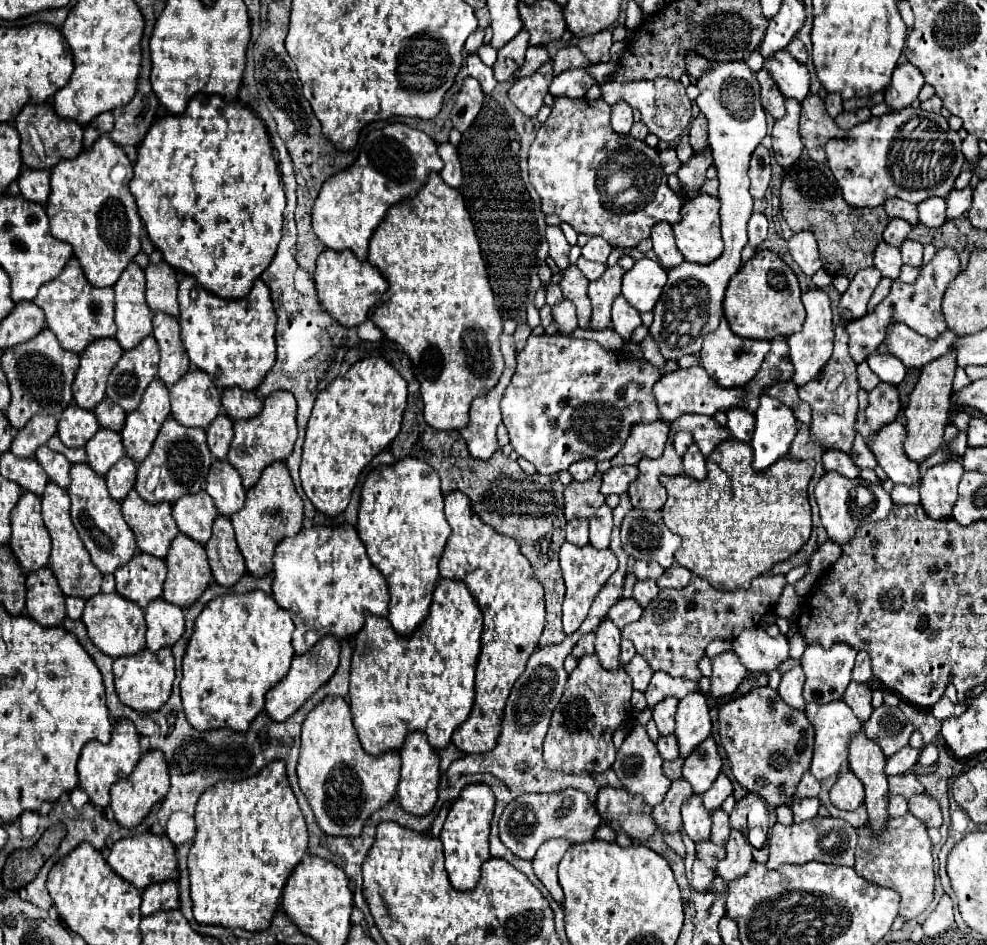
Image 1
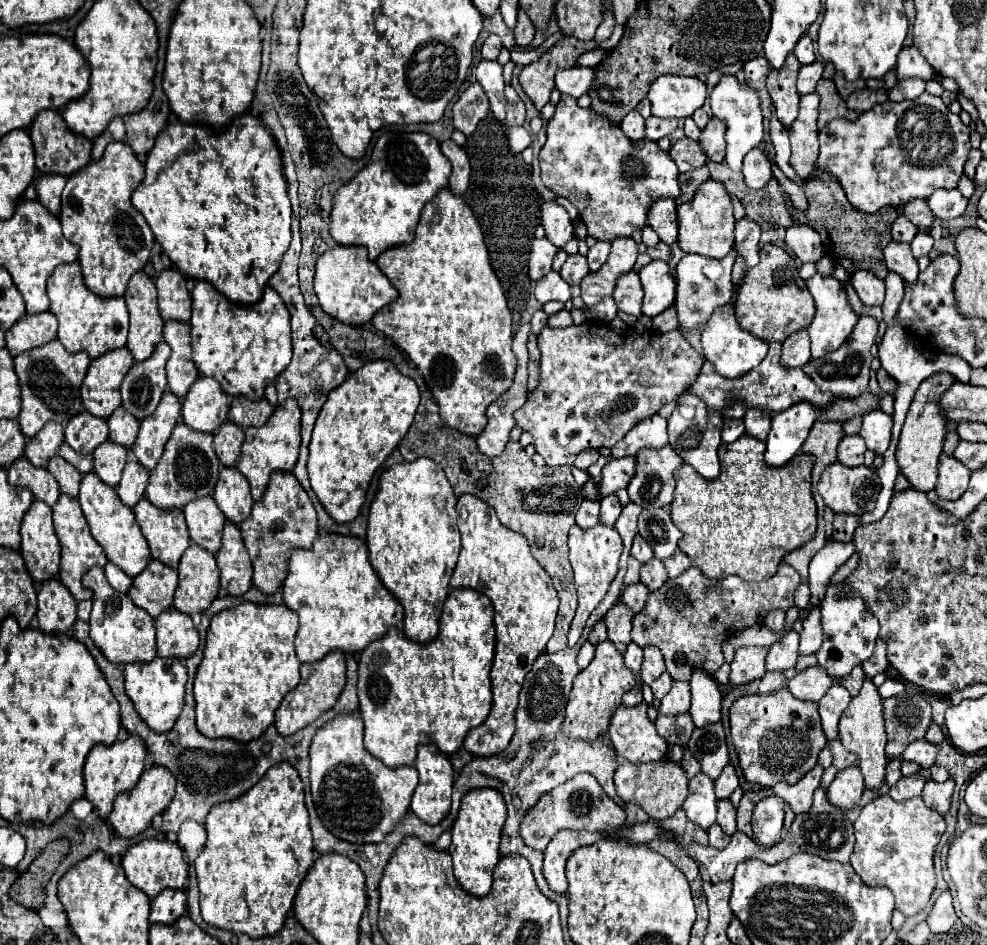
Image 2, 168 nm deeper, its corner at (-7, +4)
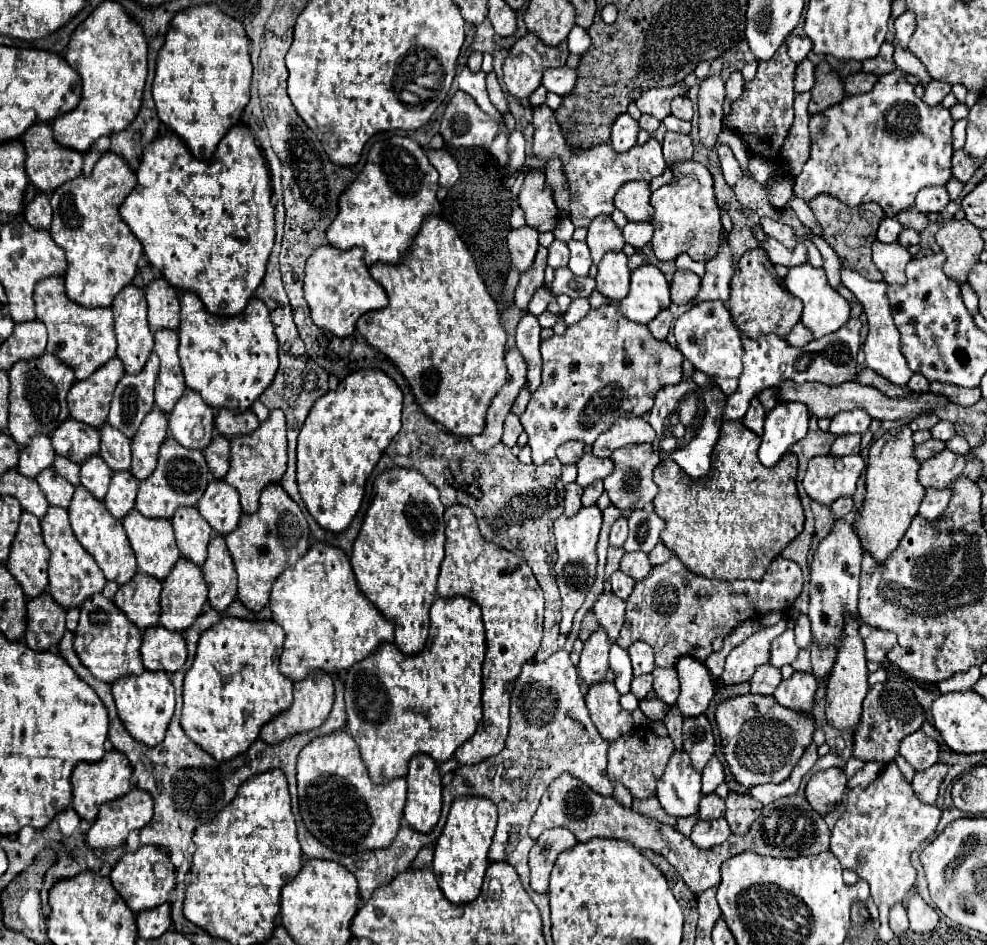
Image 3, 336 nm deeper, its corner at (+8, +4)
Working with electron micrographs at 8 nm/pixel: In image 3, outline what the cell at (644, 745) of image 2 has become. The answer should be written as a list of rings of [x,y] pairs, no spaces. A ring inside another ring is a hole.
[[[607,681],[591,687],[585,695],[591,719],[597,727],[597,731],[601,733],[601,737],[609,743],[617,741],[619,737],[629,735],[633,731],[631,713],[621,707],[619,697],[621,695],[617,693],[615,685],[607,683]]]

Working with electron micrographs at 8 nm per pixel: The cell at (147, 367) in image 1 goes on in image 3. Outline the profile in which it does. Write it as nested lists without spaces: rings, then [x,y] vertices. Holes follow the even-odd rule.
[[[149,355],[145,367],[137,375],[123,375],[113,393],[107,423],[123,431],[129,439],[137,433],[143,417],[153,409],[155,377],[159,373],[159,357]]]

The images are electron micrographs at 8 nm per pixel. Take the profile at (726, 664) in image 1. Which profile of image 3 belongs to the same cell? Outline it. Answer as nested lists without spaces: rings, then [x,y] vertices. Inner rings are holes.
[[[783,617],[775,627],[753,633],[741,645],[737,645],[725,659],[725,671],[721,675],[725,685],[735,685],[749,681],[755,667],[769,661],[769,645],[787,629],[787,619]]]

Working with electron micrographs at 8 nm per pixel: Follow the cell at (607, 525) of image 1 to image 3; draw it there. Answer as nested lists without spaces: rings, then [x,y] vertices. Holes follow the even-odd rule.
[[[595,481],[593,485],[589,485],[589,487],[583,491],[583,497],[581,497],[583,507],[593,507],[593,505],[597,503],[597,499],[601,497],[601,493],[603,493],[603,483],[601,483],[601,481]]]

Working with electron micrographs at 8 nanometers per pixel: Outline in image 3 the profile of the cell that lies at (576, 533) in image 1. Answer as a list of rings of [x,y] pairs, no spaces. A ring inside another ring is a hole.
[[[569,483],[565,487],[565,515],[575,517],[581,509],[581,493],[583,489],[577,483]]]

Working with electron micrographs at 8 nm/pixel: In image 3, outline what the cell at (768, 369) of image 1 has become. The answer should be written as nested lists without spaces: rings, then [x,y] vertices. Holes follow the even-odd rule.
[[[797,323],[797,327],[791,329],[791,333],[787,335],[785,341],[789,341],[789,345],[793,345],[793,347],[803,347],[803,345],[807,345],[811,339],[813,339],[813,337],[809,337],[809,329],[805,329],[801,323]]]

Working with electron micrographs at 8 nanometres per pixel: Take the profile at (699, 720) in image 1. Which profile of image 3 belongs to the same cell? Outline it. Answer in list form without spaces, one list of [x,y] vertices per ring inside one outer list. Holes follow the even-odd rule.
[[[681,657],[675,665],[681,681],[677,707],[683,717],[699,717],[713,699],[713,683],[707,667],[695,657]]]

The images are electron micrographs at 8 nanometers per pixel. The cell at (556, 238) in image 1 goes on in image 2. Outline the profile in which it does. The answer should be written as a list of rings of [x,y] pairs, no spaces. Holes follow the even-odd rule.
[[[544,201],[540,207],[540,221],[546,229],[546,239],[562,249],[566,241],[574,237],[574,225],[564,207],[556,201]]]

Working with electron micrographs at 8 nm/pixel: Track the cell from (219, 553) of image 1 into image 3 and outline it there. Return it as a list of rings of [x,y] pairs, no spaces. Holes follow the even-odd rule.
[[[215,535],[207,547],[207,561],[201,567],[209,587],[209,603],[213,609],[223,611],[237,597],[237,573],[231,553],[227,551],[225,537]]]

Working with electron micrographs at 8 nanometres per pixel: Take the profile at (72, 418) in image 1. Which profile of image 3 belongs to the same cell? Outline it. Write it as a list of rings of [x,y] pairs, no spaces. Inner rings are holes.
[[[67,419],[51,435],[51,443],[57,455],[63,455],[75,463],[99,453],[99,431],[81,421]]]

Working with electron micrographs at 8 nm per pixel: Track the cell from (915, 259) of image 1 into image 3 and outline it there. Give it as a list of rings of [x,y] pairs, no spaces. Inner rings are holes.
[[[903,229],[903,233],[899,235],[899,243],[909,249],[911,245],[919,245],[919,233],[915,229]]]

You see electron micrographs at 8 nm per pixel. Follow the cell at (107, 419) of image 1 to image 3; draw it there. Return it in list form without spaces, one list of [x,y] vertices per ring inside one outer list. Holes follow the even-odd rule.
[[[109,423],[101,425],[101,451],[99,455],[113,471],[127,471],[131,465],[131,439],[125,433],[117,433]]]

